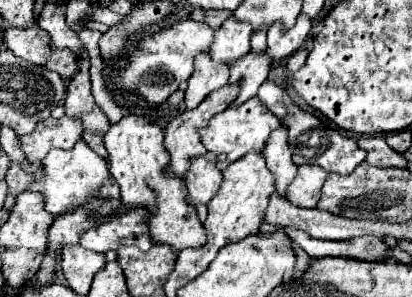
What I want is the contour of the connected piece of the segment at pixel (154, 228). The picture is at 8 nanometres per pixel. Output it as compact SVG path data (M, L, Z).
M128 114L120 122L114 122L104 136L110 172L120 184L120 196L126 204L136 204L150 210L150 234L156 242L170 244L176 250L200 246L206 242L206 234L198 220L196 208L186 202L186 192L180 192L184 182L176 176L162 176L162 170L170 162L162 140L162 128L144 116Z

